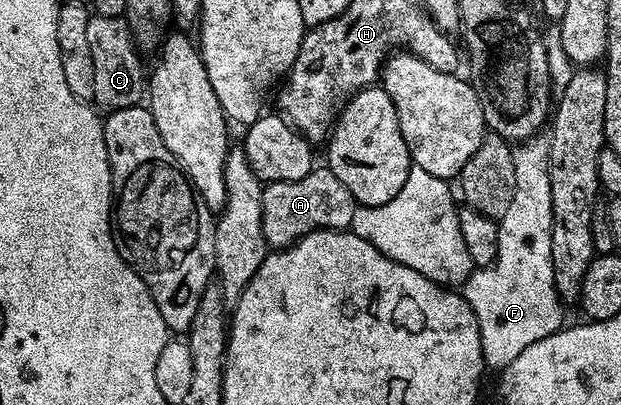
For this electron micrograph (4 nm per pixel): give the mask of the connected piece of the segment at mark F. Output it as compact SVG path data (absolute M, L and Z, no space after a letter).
M537 135L513 148L514 155L514 200L506 210L506 215L499 218L498 255L494 267L477 268L462 286L462 296L474 311L478 319L478 329L482 339L484 363L489 370L502 371L530 343L538 343L538 339L546 339L546 335L554 335L565 328L565 302L560 300L554 281L554 263L550 255L550 239L552 238L552 200L550 199L550 175L548 174L548 137Z

